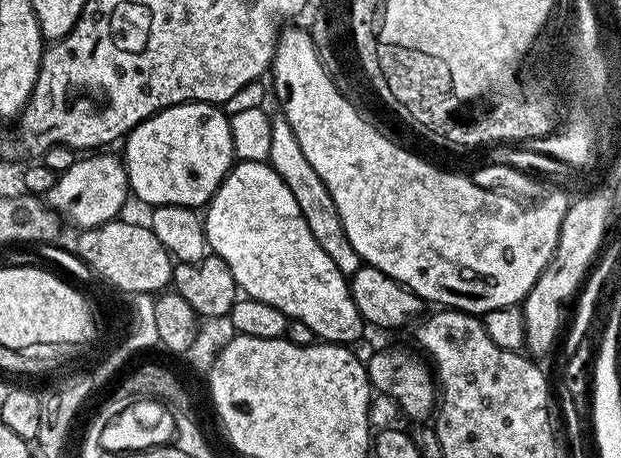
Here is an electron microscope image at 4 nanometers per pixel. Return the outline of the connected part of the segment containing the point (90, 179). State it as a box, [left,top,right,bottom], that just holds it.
[47,152,131,230]

